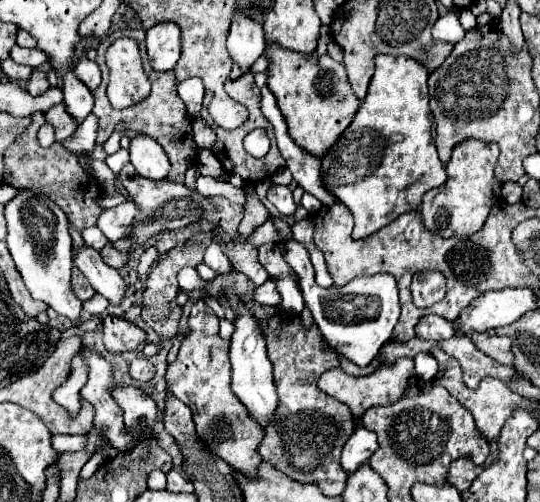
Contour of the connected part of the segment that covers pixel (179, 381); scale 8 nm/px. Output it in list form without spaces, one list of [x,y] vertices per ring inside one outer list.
[[[200,299],[192,305],[188,317],[188,335],[182,339],[178,359],[166,371],[166,389],[192,409],[192,419],[196,425],[196,435],[206,443],[206,447],[220,459],[224,459],[232,469],[236,469],[246,479],[254,479],[262,457],[258,455],[258,443],[264,439],[264,431],[250,419],[246,407],[230,389],[230,345],[218,335],[216,313]]]

